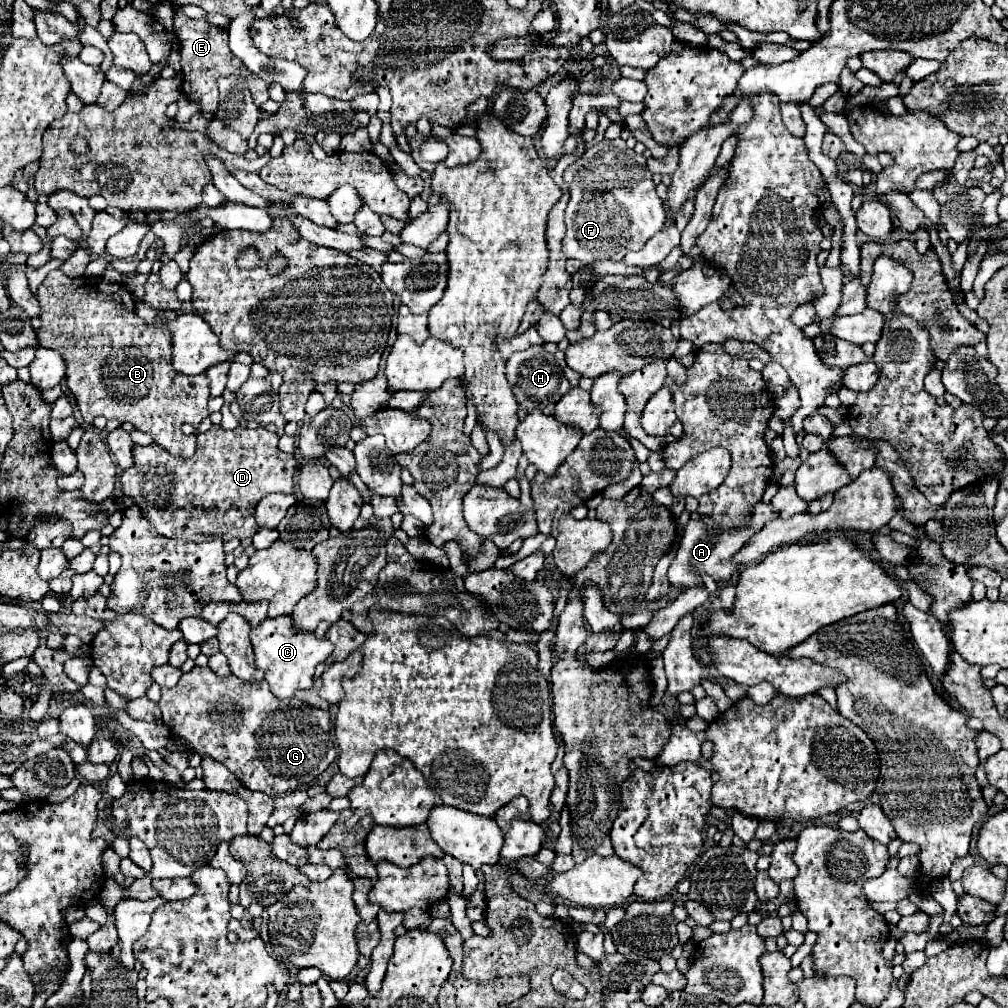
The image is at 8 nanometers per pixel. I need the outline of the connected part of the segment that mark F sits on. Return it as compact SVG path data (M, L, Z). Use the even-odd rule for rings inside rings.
M615 139L615 141L603 141L597 147L589 149L589 153L579 159L579 163L573 163L565 169L563 179L569 187L571 199L565 209L565 237L563 237L563 251L567 259L579 259L581 263L593 263L593 261L621 261L625 253L629 251L639 251L653 233L657 233L663 223L665 223L665 211L663 211L663 201L655 193L655 183L651 177L641 175L651 175L647 169L645 157L627 149L625 141ZM579 181L579 193L583 193L583 201L575 201L575 183Z

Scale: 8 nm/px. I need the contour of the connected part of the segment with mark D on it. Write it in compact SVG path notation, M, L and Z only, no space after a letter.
M213 425L207 433L197 435L197 451L189 459L177 459L157 445L147 445L147 447L135 445L133 447L135 465L123 471L121 487L123 493L133 497L133 501L141 507L141 513L165 537L195 541L195 543L201 543L201 539L207 537L221 541L229 541L233 537L239 539L253 537L259 531L253 515L257 503L271 493L295 493L297 459L295 455L283 453L277 447L277 443L279 443L279 435L267 431L265 427L249 429L239 425L237 429L227 431L221 425Z

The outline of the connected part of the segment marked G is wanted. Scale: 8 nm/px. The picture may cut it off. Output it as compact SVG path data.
M193 667L193 671L183 673L177 687L161 689L161 693L159 707L163 711L163 723L171 733L183 735L195 753L211 755L215 761L223 763L251 791L281 797L315 781L337 757L331 713L311 707L297 697L277 699L265 681L247 683L235 675L217 677L209 667Z

